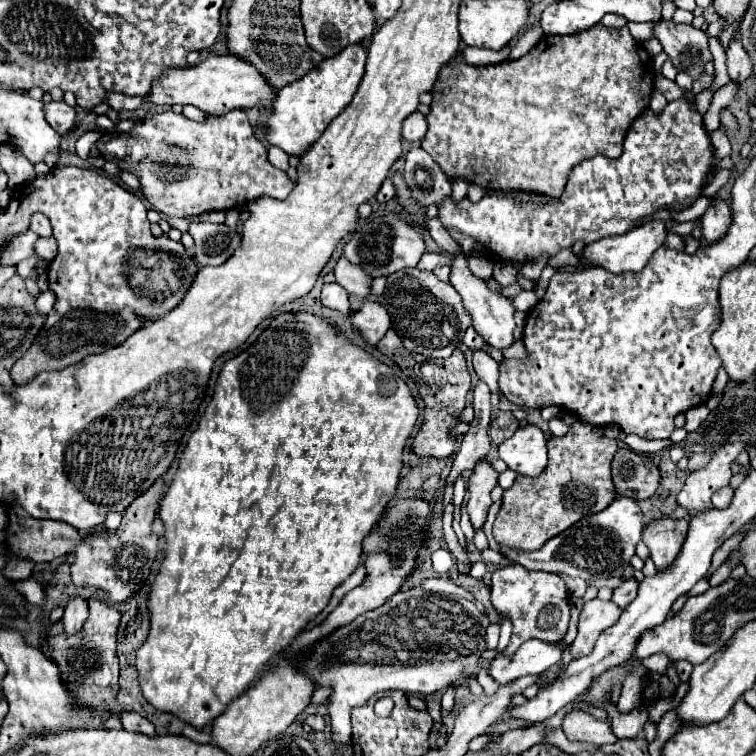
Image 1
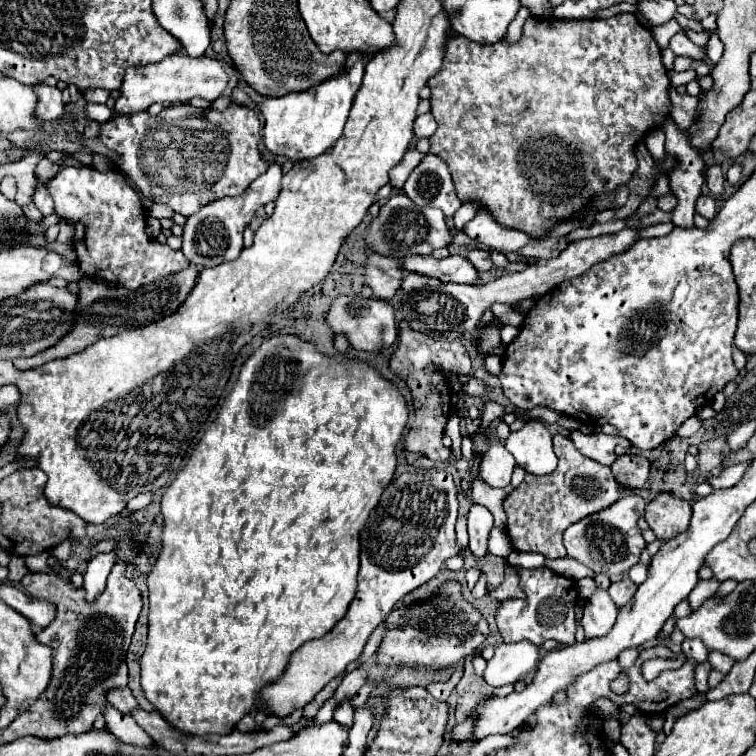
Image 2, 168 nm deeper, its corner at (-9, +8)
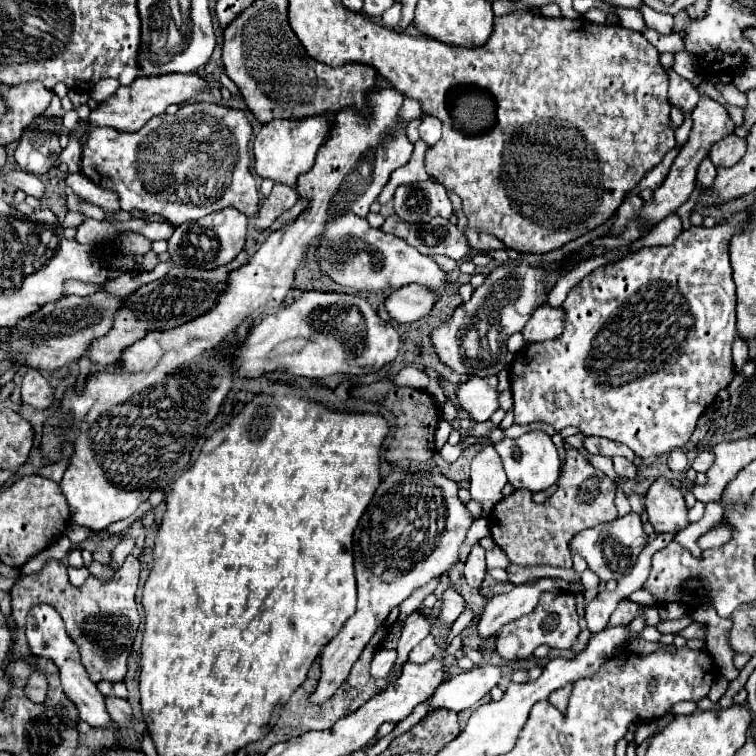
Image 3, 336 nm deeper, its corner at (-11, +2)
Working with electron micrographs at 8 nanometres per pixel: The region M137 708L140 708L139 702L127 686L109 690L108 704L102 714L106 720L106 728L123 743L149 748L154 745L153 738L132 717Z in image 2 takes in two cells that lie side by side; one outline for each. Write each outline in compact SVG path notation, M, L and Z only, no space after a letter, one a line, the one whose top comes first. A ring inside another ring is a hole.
M129 687L109 690L108 704L111 704L119 713L132 716L135 709L140 708L139 702L135 699Z
M106 704L106 709L103 710L102 714L106 720L106 728L123 743L144 748L154 745L153 738L139 727L139 724L134 721L132 716L119 713L111 704Z

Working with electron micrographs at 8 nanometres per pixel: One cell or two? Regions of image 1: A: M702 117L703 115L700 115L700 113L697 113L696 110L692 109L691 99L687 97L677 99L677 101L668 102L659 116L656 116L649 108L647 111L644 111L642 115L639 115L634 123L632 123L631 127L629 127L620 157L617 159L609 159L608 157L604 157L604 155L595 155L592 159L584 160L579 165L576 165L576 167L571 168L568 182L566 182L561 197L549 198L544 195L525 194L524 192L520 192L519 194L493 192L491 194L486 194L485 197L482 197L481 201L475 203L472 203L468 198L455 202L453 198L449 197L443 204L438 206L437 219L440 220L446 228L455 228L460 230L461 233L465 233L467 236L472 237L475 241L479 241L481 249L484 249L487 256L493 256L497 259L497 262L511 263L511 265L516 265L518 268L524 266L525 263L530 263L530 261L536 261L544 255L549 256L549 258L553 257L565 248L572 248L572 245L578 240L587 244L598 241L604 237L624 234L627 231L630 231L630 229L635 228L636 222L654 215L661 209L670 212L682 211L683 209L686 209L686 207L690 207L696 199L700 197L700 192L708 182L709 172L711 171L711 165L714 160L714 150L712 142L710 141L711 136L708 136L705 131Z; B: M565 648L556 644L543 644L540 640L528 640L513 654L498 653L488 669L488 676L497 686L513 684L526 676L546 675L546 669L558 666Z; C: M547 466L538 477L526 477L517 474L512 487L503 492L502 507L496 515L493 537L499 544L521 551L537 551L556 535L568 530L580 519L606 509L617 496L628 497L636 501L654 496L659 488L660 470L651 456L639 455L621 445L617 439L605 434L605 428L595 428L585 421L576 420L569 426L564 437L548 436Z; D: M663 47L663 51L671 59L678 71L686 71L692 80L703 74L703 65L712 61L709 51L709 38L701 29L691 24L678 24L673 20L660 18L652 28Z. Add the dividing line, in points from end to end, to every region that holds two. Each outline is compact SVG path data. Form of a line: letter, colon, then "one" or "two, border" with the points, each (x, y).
A: one
B: one
C: two, border (620, 444), (610, 462), (611, 483), (616, 496)
D: one

